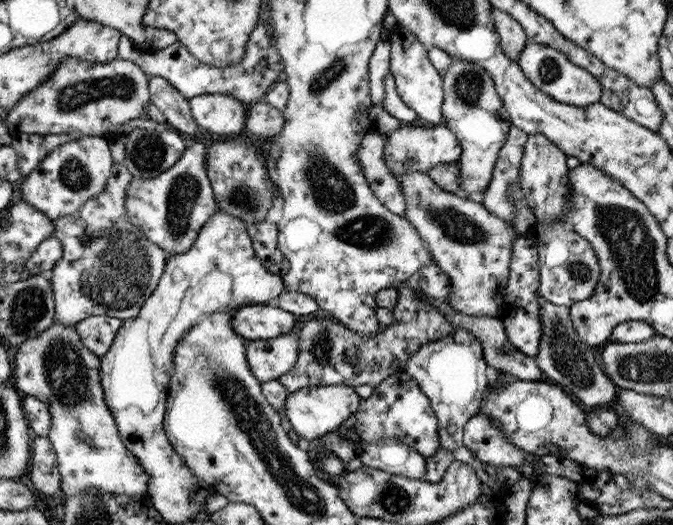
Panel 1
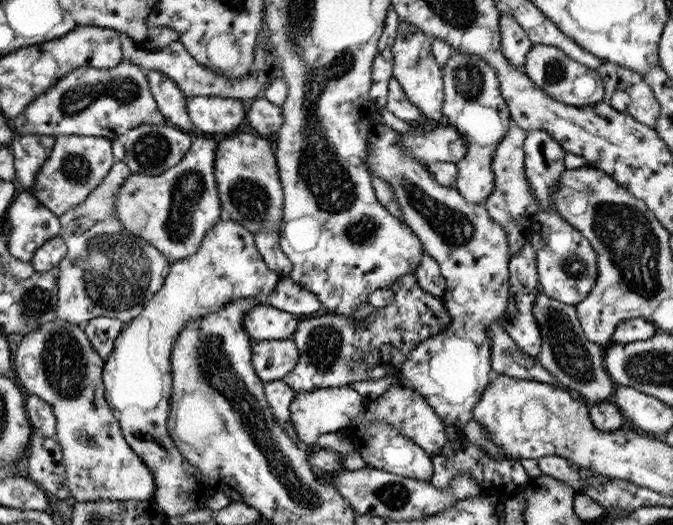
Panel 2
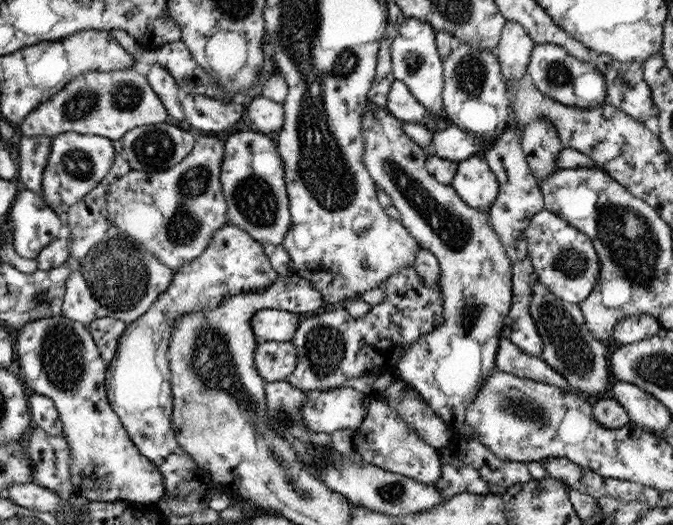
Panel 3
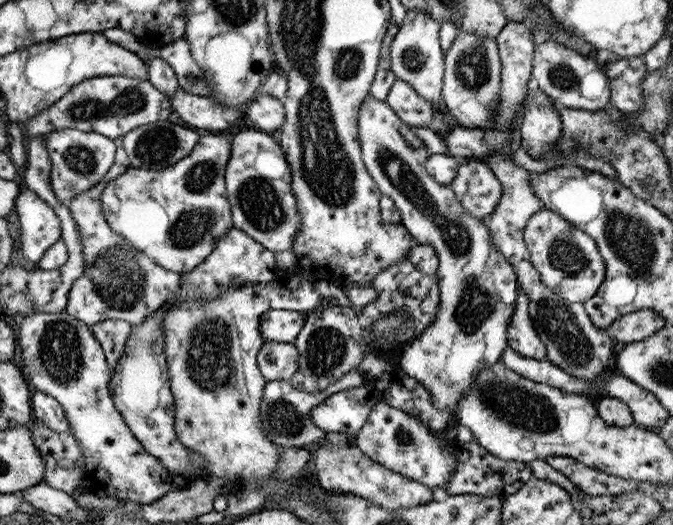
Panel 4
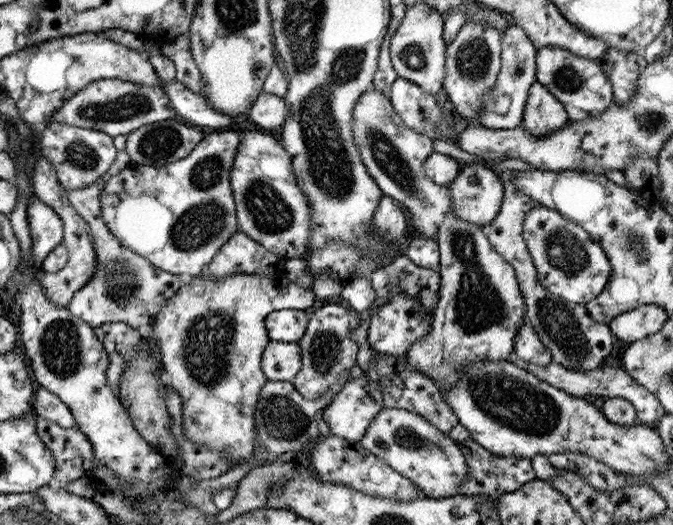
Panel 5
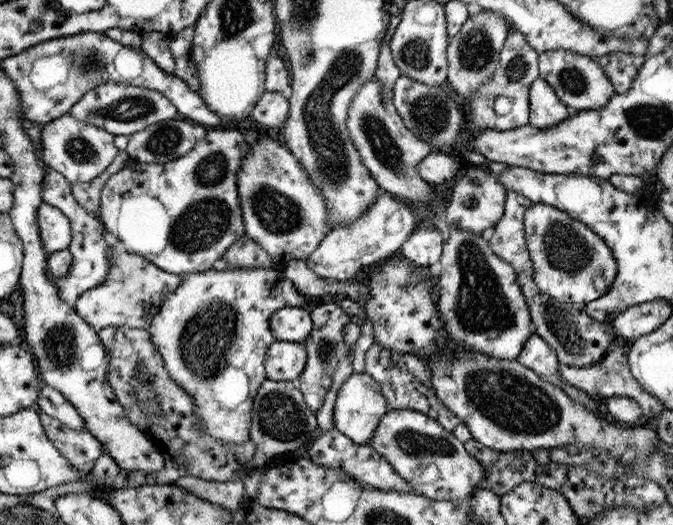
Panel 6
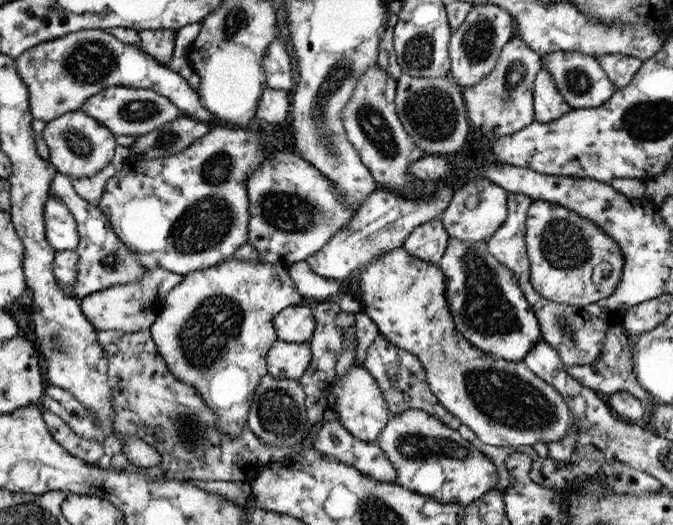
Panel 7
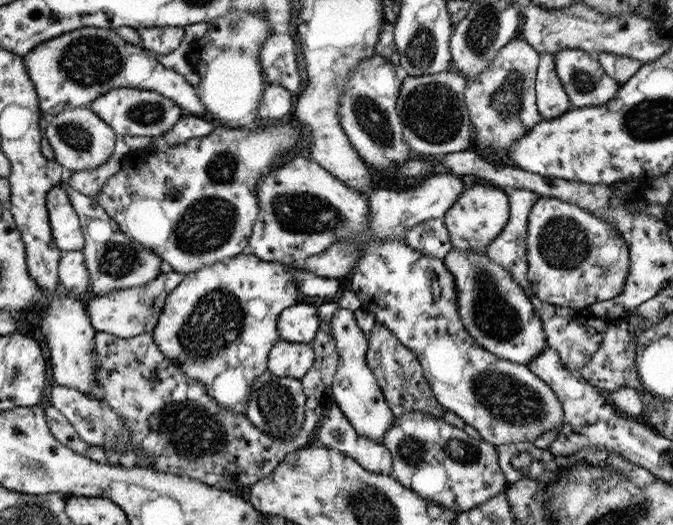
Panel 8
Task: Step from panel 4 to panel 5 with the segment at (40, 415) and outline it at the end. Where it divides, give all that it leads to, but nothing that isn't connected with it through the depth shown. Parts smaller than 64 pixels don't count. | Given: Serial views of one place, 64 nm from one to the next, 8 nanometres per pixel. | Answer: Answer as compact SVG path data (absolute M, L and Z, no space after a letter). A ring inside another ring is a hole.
M38 389L34 393L31 411L35 416L41 416L51 423L63 428L75 426L75 422L69 408L61 403L59 397L49 390Z

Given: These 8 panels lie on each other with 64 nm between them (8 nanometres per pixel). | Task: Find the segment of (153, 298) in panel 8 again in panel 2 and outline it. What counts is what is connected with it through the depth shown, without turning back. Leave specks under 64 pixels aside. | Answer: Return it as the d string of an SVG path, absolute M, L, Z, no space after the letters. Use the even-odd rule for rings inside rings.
M115 160L101 183L91 190L83 202L57 217L60 232L57 236L65 242L65 256L57 264L57 304L55 308L55 321L83 324L92 318L105 316L126 323L128 320L141 314L145 302L161 288L169 264L161 253L149 246L143 238L133 235L113 212L113 199L121 182L130 175L127 165Z

